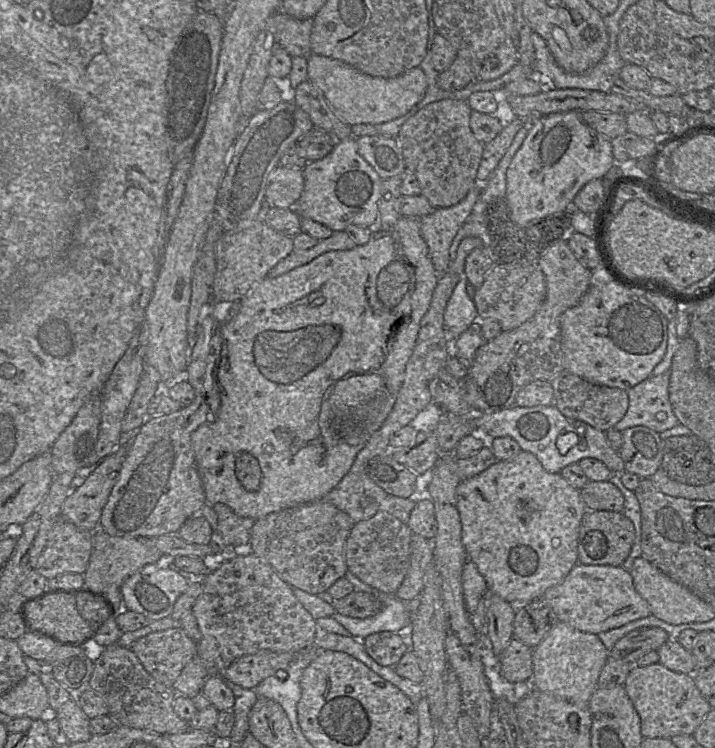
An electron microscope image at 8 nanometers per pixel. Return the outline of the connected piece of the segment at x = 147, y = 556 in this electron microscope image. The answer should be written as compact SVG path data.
M98 528L93 532L93 547L84 575L84 585L93 590L120 588L123 582L147 564L154 564L163 556L155 545L154 537L124 538L111 536Z

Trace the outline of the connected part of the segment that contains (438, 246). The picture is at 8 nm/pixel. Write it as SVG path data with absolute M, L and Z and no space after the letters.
M476 180L474 186L469 190L468 194L457 204L450 207L435 208L432 213L427 216L418 218L420 221L420 233L428 247L428 253L433 263L433 266L438 274L443 274L449 271L450 260L450 246L457 232L461 228L462 224L471 213L472 208L479 197L480 189L476 186Z

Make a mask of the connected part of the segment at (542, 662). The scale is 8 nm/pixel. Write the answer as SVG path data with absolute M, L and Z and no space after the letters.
M557 621L533 650L532 687L576 705L589 705L608 658L609 650L597 634Z

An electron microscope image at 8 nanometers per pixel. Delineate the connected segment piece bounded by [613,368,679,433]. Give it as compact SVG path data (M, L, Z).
M671 368L629 389L628 410L613 428L622 432L634 426L646 426L661 433L679 425L669 400L670 375Z

